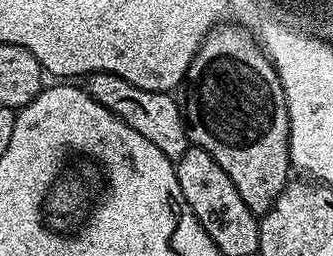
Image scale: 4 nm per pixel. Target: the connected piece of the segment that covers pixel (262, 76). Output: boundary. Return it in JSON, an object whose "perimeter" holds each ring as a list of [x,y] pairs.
{"perimeter":[[[239,24],[216,26],[201,43],[195,59],[191,61],[191,67],[187,69],[186,90],[185,121],[188,139],[209,152],[217,164],[221,164],[225,176],[233,180],[233,188],[237,188],[241,200],[249,204],[255,215],[267,214],[269,208],[273,208],[277,196],[281,196],[287,187],[287,173],[292,173],[293,167],[289,156],[289,112],[285,92],[281,88],[275,66],[267,59],[267,53],[259,45],[256,35],[252,31],[250,34],[247,28]]]}

